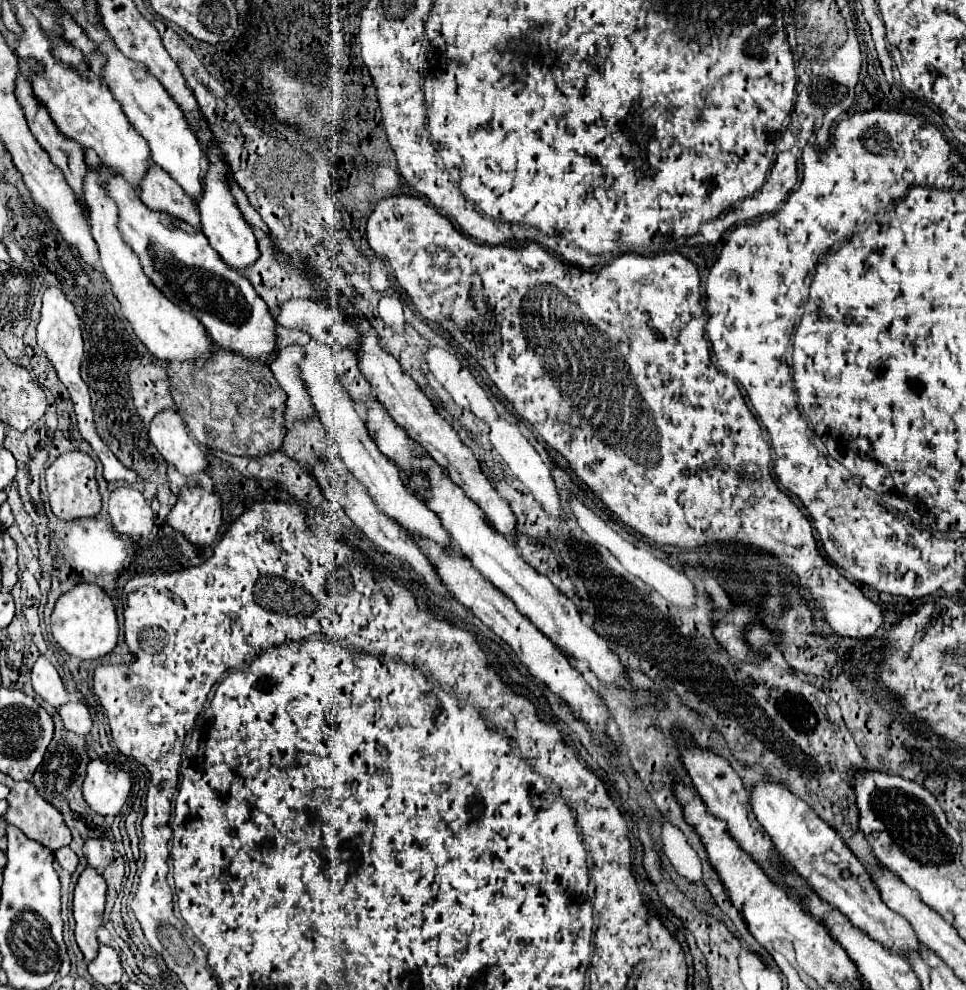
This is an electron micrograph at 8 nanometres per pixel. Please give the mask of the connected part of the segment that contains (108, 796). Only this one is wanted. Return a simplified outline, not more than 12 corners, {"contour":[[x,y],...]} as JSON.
{"contour":[[101,759],[87,765],[83,797],[115,817],[131,791],[125,771]]}

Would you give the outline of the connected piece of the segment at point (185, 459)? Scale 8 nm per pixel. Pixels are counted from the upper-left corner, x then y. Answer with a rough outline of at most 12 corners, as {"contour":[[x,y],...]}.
{"contour":[[159,413],[149,427],[157,451],[189,479],[207,473],[203,447],[181,415]]}

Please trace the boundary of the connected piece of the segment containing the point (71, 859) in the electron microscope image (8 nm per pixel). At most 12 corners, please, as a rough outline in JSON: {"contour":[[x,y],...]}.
{"contour":[[69,847],[57,849],[59,865],[73,873],[79,857]]}

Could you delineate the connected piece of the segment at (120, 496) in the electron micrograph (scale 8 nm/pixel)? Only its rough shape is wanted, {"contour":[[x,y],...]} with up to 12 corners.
{"contour":[[111,491],[113,529],[131,539],[147,535],[155,515],[141,491]]}

